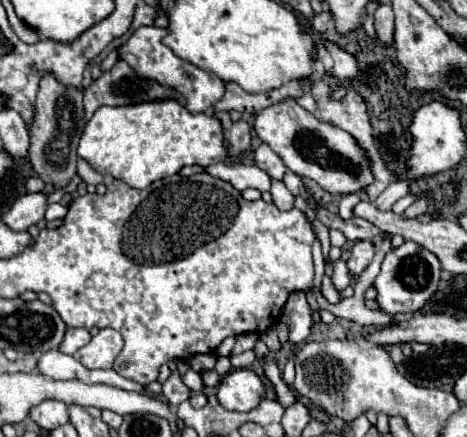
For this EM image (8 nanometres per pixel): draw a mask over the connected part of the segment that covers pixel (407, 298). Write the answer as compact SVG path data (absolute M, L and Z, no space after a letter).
M405 242L397 250L387 252L381 264L381 272L375 280L375 290L377 290L375 302L379 304L379 310L389 316L419 312L439 286L439 270L441 264L437 256L433 252L427 252L425 248L419 248L419 244L415 242Z

